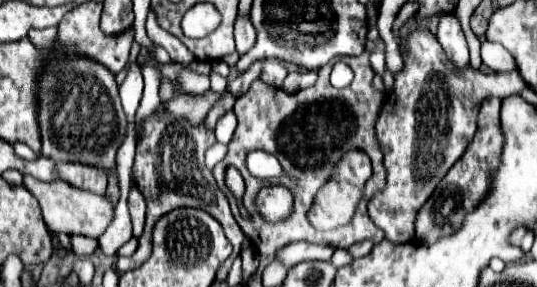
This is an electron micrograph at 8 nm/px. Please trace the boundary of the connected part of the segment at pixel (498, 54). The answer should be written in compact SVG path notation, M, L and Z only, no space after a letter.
M489 41L481 43L481 57L483 63L495 73L509 73L517 69L513 55L497 43L489 43Z

